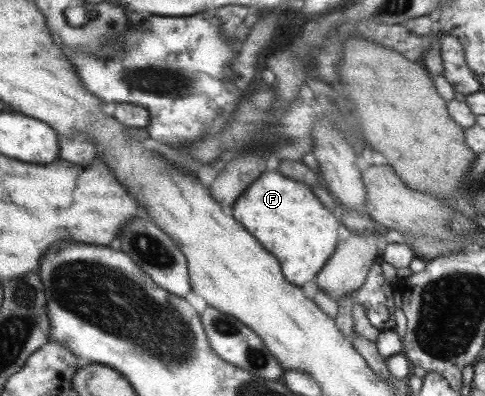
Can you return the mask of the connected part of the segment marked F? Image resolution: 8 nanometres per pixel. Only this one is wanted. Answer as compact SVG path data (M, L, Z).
M264 172L260 174L258 180L254 180L234 202L231 208L234 220L237 220L248 230L270 254L276 256L280 264L282 276L294 286L300 287L306 282L315 278L315 274L325 265L334 254L334 247L341 237L341 227L338 217L334 216L322 203L317 199L309 186L304 183L284 178L278 172Z

